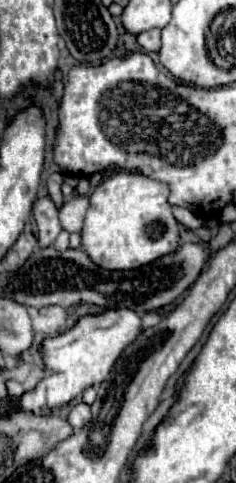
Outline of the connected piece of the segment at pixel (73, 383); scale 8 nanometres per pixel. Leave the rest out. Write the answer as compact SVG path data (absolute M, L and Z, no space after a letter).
M122 308L106 310L100 316L84 316L74 328L58 334L56 338L46 338L42 350L46 368L52 372L52 376L44 376L36 386L36 392L26 392L18 404L34 414L50 414L58 410L72 398L80 396L86 388L100 384L108 376L110 368L114 366L126 344L136 340L140 332L140 318L132 310Z

